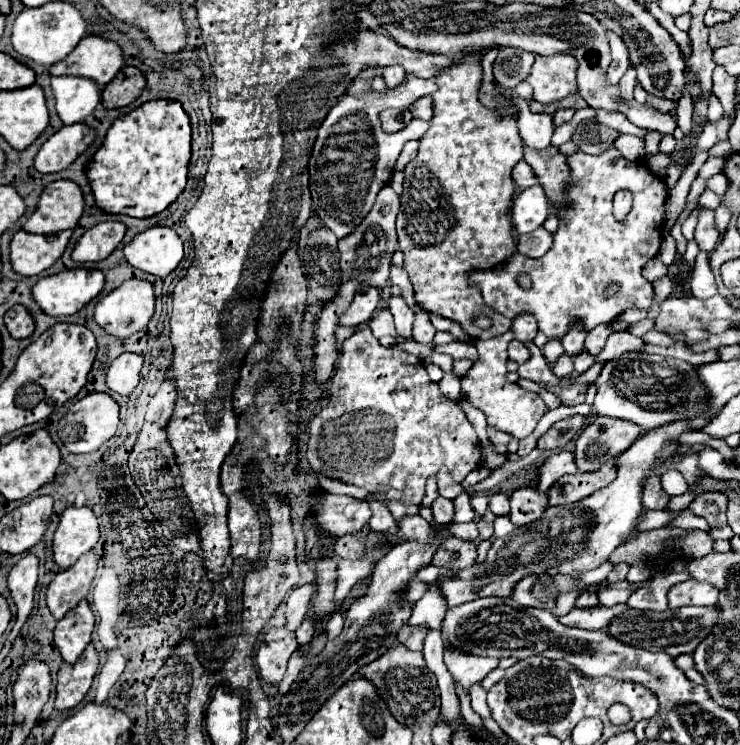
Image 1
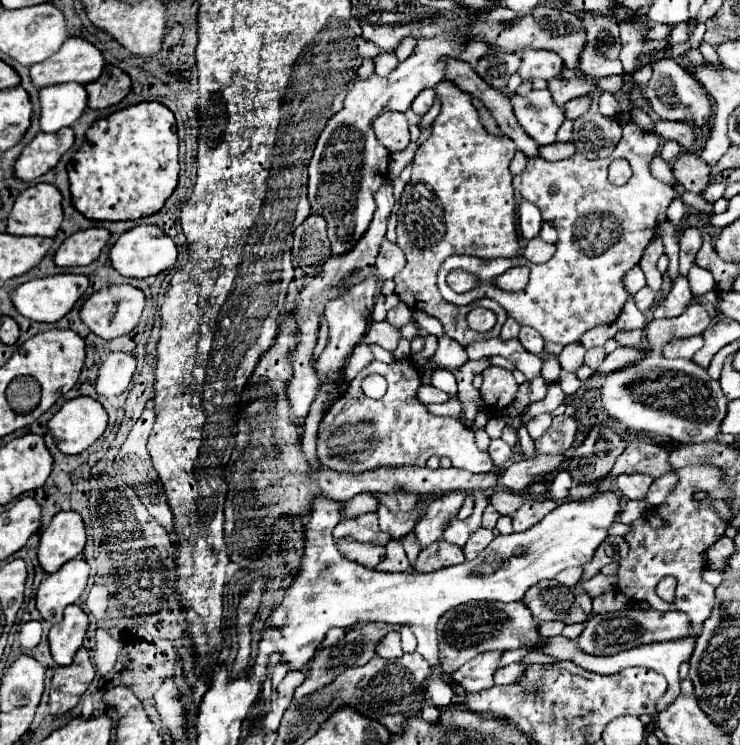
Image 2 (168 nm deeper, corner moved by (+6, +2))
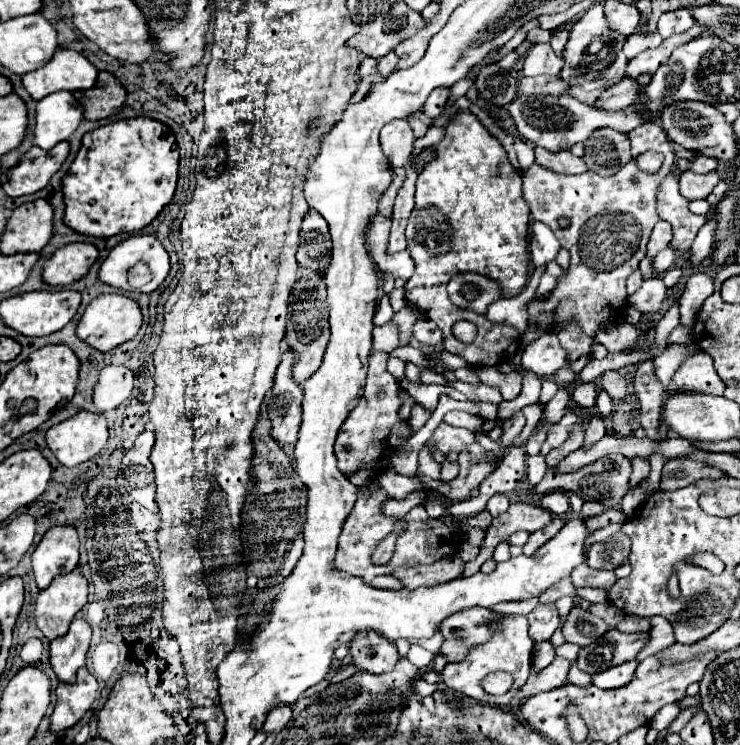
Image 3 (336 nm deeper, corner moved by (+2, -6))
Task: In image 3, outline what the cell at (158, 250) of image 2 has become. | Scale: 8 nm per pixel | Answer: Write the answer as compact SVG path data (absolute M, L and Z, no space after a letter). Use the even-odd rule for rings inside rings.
M146 234L130 236L126 240L122 240L120 244L116 244L110 250L110 254L106 256L106 260L102 262L98 278L108 286L130 290L130 286L126 282L126 272L138 260L144 260L154 274L152 282L142 286L142 292L156 290L164 282L164 278L170 270L170 256L154 236L146 236Z

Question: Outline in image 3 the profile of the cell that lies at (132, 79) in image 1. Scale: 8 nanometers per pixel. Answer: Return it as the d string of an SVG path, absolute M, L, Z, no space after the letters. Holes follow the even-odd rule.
M100 72L96 84L90 90L74 92L74 98L82 104L86 120L100 120L116 114L122 108L126 90L110 72Z

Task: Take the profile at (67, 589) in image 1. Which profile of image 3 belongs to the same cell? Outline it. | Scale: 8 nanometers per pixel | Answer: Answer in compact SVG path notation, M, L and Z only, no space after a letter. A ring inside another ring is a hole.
M78 572L60 574L46 590L40 590L34 604L36 626L48 640L68 632L70 622L82 610L88 598L88 580Z

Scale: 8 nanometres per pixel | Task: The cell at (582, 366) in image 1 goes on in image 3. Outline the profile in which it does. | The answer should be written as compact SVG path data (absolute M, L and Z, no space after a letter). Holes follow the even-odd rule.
M604 390L598 392L598 410L600 410L602 418L608 418L612 414L612 410L614 410L614 402L612 402L612 398Z

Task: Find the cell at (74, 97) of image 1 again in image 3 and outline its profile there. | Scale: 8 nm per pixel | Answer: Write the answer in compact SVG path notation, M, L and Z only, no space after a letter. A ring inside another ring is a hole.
M62 90L42 98L36 104L34 146L42 150L54 148L58 142L68 140L82 120L82 106L78 100Z

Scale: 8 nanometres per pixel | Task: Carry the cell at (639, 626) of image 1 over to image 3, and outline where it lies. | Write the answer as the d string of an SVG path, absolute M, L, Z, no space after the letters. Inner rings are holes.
M614 628L604 638L580 648L576 664L586 674L604 672L606 668L634 660L636 654L648 644L648 640L648 634L622 634Z

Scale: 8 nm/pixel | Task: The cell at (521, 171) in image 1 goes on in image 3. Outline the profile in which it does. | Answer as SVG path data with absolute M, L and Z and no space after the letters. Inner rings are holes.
M514 138L514 148L516 148L516 154L518 154L518 162L520 162L520 168L526 170L530 168L530 164L534 162L534 144L522 140L522 138Z

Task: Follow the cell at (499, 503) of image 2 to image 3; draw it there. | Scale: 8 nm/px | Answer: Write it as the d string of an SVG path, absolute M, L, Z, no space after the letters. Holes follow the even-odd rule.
M524 502L510 504L510 508L504 514L500 514L498 518L492 520L486 540L482 544L482 550L475 560L465 564L461 576L469 577L479 572L483 563L492 558L494 548L500 542L506 542L510 538L510 534L514 534L518 530L536 532L538 528L544 528L550 520L552 520L552 514L542 506L524 504Z

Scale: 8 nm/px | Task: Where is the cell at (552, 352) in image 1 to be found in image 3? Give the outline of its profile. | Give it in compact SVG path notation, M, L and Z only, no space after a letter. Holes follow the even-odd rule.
M560 388L560 390L556 392L556 396L544 406L542 422L546 422L546 424L556 424L556 422L560 422L562 416L564 416L564 410L566 410L566 406L568 406L568 400L570 400L568 392L566 392L564 388Z

